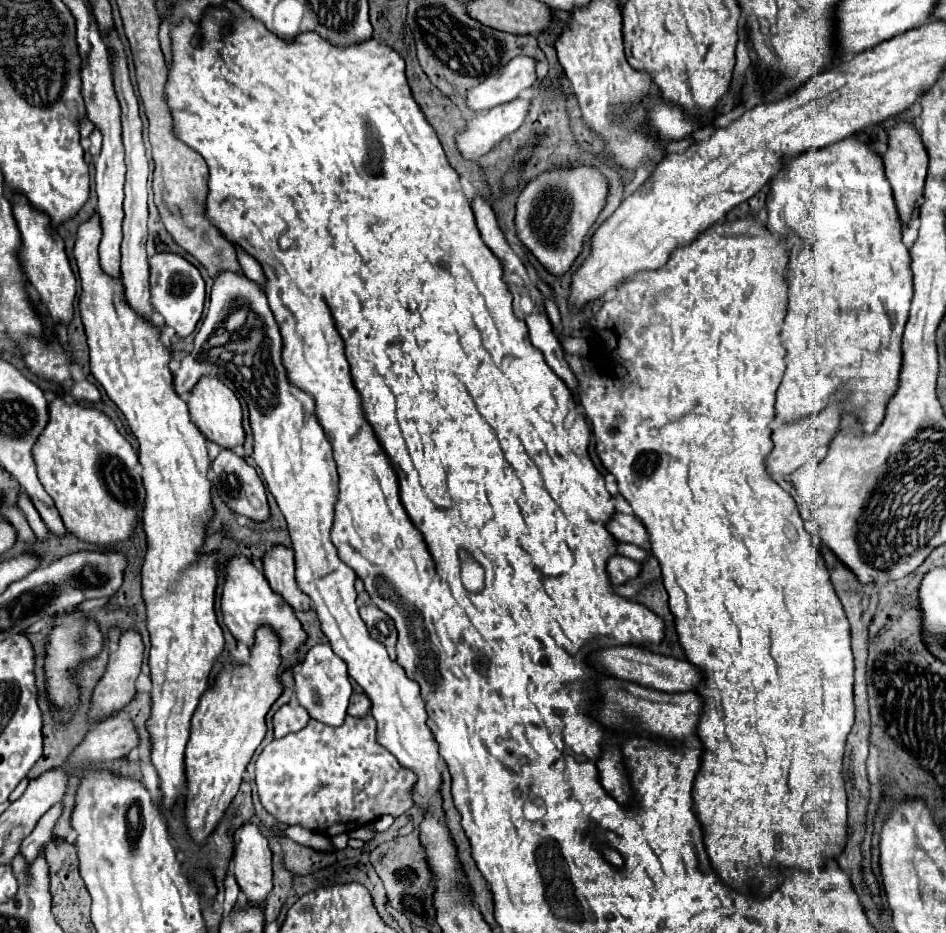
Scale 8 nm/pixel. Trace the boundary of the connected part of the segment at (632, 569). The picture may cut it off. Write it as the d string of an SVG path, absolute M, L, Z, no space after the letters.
M613 556L607 560L607 572L611 584L623 584L629 578L635 578L639 574L639 564L635 560L629 560L625 556Z

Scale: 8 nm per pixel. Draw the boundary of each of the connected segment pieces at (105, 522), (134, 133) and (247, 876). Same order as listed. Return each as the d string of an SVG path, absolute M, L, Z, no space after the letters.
M63 396L49 402L49 424L33 446L33 460L37 464L37 476L45 492L53 498L61 520L69 532L79 540L93 542L99 546L117 544L133 534L137 516L145 506L145 488L141 482L139 460L131 444L119 434L113 420L101 410L83 408L79 404L67 404Z
M117 30L109 32L107 40L111 66L113 66L113 84L115 94L121 104L121 124L123 124L123 146L125 146L125 162L127 162L127 182L125 182L125 220L123 220L123 242L121 242L121 276L125 284L125 298L131 304L135 312L141 312L147 320L151 318L151 304L149 304L149 264L145 254L145 242L147 242L147 174L149 164L145 156L145 146L141 138L141 118L137 108L137 98L133 92L133 86L129 82L129 70L127 70L127 56L123 50L123 44L117 36Z
M245 822L233 834L233 874L241 892L253 904L263 904L271 892L271 850L255 822Z

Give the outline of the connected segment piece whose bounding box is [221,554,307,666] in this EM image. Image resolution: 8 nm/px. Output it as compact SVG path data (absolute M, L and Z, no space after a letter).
M233 556L225 564L225 584L223 584L223 594L221 594L221 612L223 612L223 622L229 628L229 632L235 636L235 640L241 640L245 646L251 646L255 640L255 630L265 624L273 628L279 638L281 638L281 656L283 660L289 660L291 666L297 664L297 650L305 642L305 632L299 624L299 620L293 614L293 608L277 596L265 576L249 562L245 556Z

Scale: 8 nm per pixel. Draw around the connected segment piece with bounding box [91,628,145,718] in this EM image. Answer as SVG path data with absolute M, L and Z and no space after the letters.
M129 628L125 632L121 632L121 640L119 640L119 648L117 652L113 652L109 656L109 664L107 670L101 678L101 682L95 686L93 692L93 706L91 706L91 718L99 718L105 714L113 714L119 712L125 704L131 702L131 698L135 696L135 680L141 674L141 662L143 662L143 640L141 634L135 628Z

